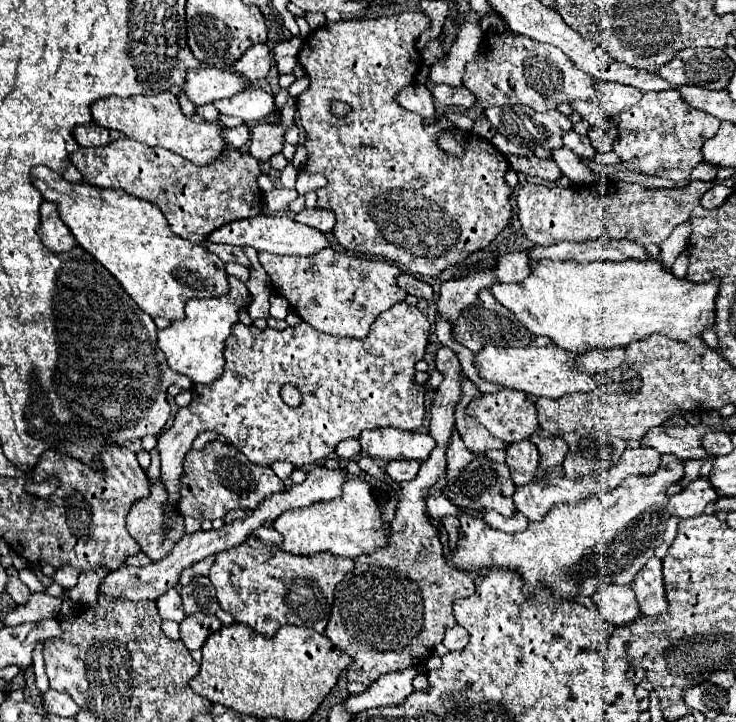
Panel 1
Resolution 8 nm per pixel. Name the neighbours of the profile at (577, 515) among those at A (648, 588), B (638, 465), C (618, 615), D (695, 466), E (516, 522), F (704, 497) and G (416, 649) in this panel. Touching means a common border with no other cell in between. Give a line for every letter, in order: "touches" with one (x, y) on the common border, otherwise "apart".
A: touches (640, 570)
B: touches (639, 475)
C: touches (610, 583)
D: touches (683, 471)
E: touches (503, 530)
F: touches (666, 509)
G: touches (464, 572)

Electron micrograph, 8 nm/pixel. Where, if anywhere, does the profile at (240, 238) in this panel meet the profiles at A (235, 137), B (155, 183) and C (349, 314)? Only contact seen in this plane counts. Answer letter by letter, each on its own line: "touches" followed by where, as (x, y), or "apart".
A: apart
B: touches (232, 221)
C: touches (292, 254)

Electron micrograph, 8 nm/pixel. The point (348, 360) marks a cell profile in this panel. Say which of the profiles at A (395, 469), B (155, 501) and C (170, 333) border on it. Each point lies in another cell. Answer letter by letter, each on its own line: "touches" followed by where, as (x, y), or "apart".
A: apart
B: touches (166, 490)
C: touches (223, 357)

